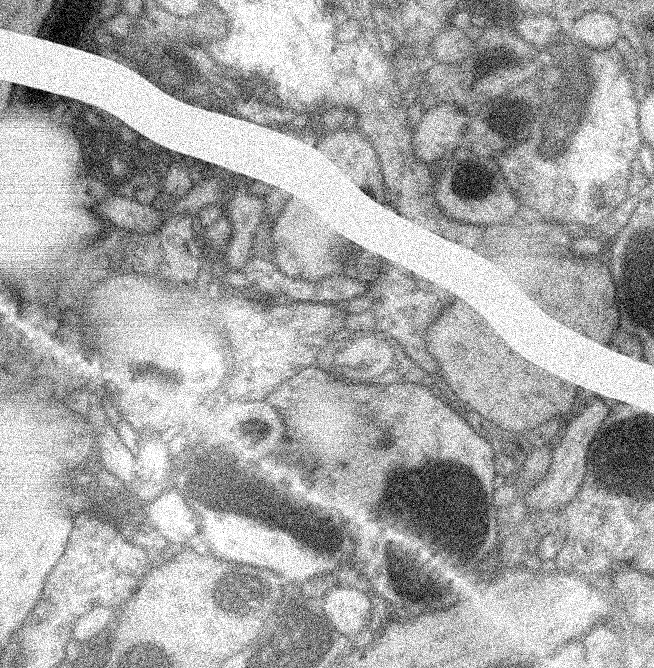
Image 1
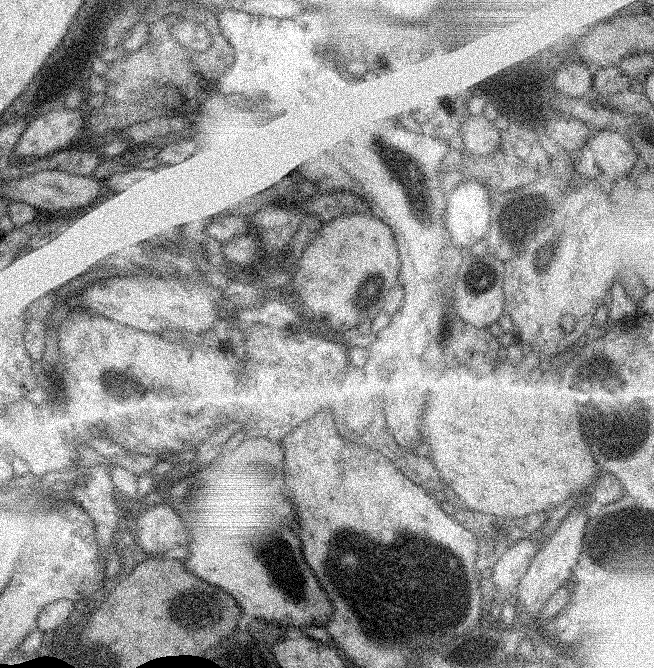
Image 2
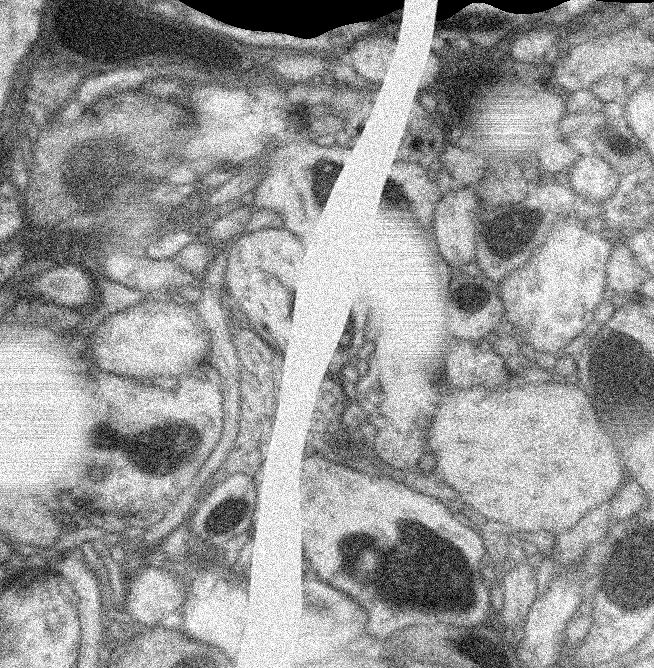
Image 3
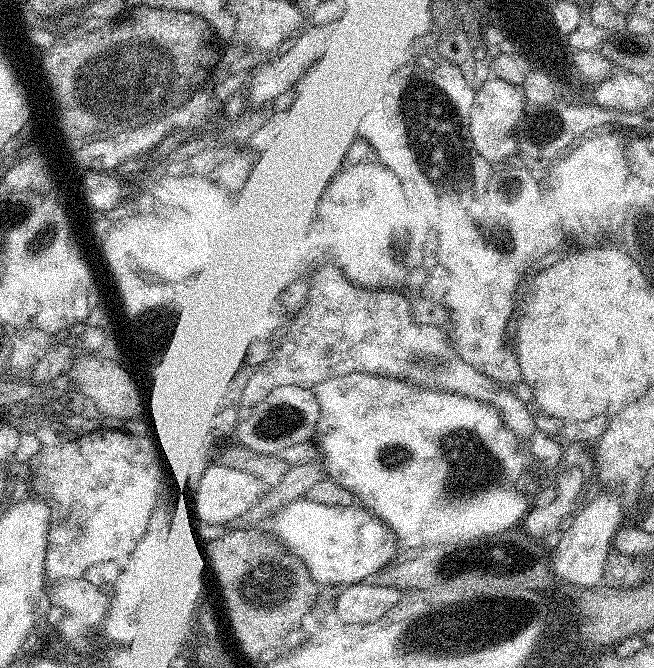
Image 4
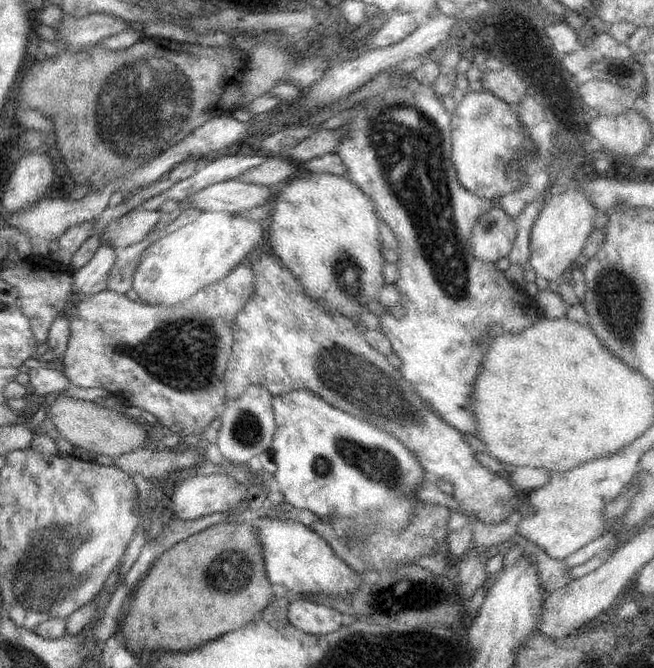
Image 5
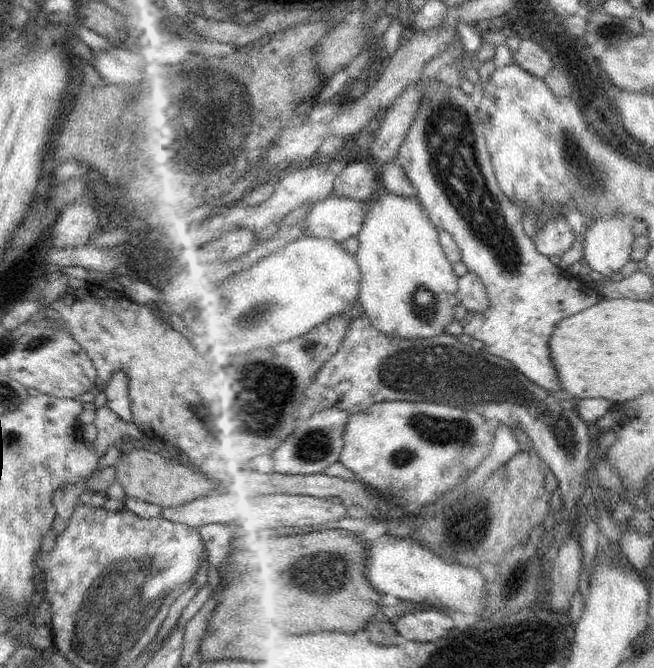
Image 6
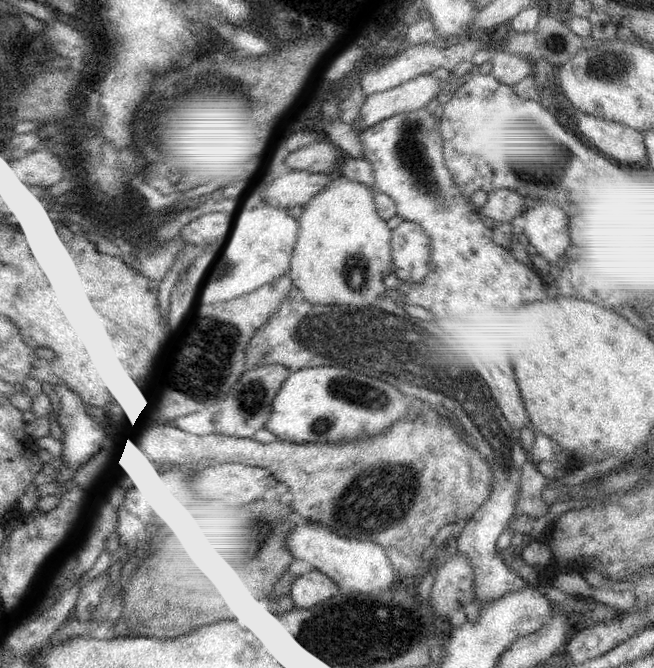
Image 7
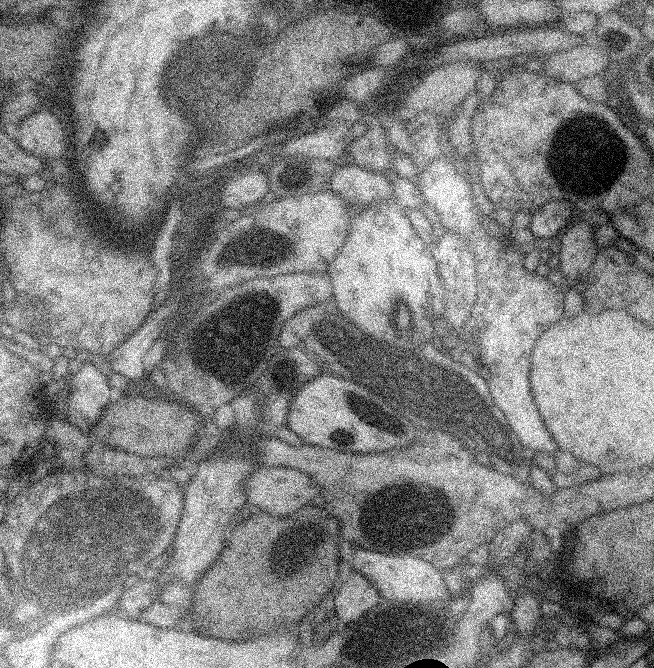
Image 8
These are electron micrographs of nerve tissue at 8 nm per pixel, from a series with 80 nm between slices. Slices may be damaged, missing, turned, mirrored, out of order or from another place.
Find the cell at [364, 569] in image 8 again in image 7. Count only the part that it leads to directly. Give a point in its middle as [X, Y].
[358, 567]

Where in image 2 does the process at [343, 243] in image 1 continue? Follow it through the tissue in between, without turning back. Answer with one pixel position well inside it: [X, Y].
[350, 269]

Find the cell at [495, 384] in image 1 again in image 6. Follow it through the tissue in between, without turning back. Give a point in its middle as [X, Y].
[621, 347]

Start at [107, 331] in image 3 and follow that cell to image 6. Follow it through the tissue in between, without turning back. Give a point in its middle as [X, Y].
[303, 285]

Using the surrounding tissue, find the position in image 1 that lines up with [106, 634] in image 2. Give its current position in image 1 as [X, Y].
[147, 636]

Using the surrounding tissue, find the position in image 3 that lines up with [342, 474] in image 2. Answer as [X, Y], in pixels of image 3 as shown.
[344, 496]

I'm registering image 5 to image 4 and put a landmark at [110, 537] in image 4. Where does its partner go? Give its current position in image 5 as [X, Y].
[69, 588]

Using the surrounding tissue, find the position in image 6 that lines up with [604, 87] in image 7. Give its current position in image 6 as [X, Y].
[649, 69]

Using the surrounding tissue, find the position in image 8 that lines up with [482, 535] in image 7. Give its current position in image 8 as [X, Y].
[513, 547]

